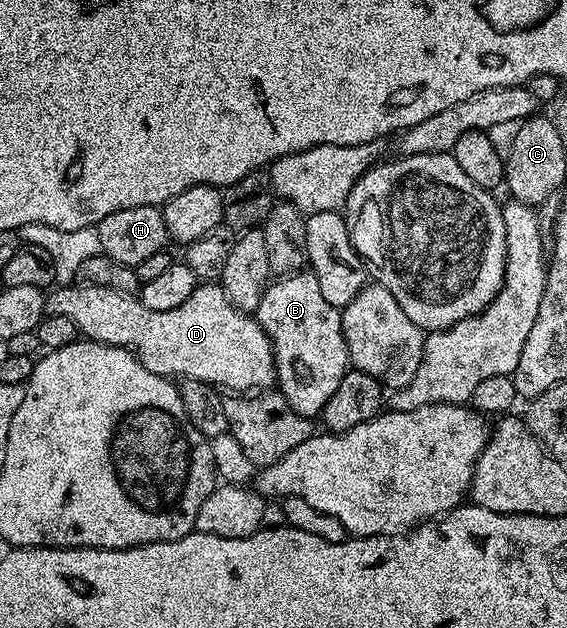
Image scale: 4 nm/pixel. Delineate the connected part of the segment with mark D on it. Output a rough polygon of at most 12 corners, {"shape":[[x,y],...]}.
{"shape":[[62,284],[46,313],[148,372],[222,392],[276,382],[257,317],[218,284],[168,312]]}

